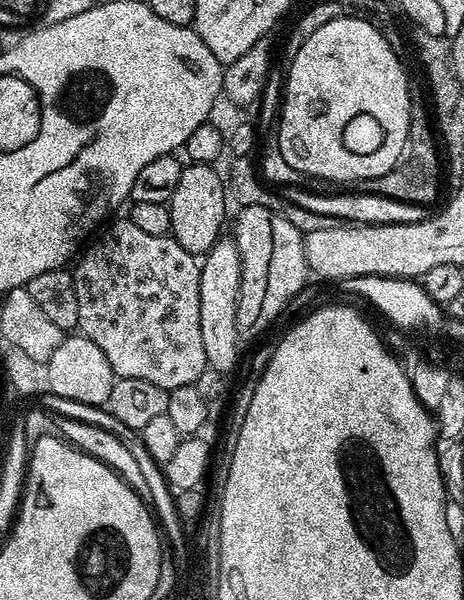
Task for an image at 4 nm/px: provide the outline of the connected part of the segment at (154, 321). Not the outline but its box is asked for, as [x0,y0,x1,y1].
[71,218,208,390]

